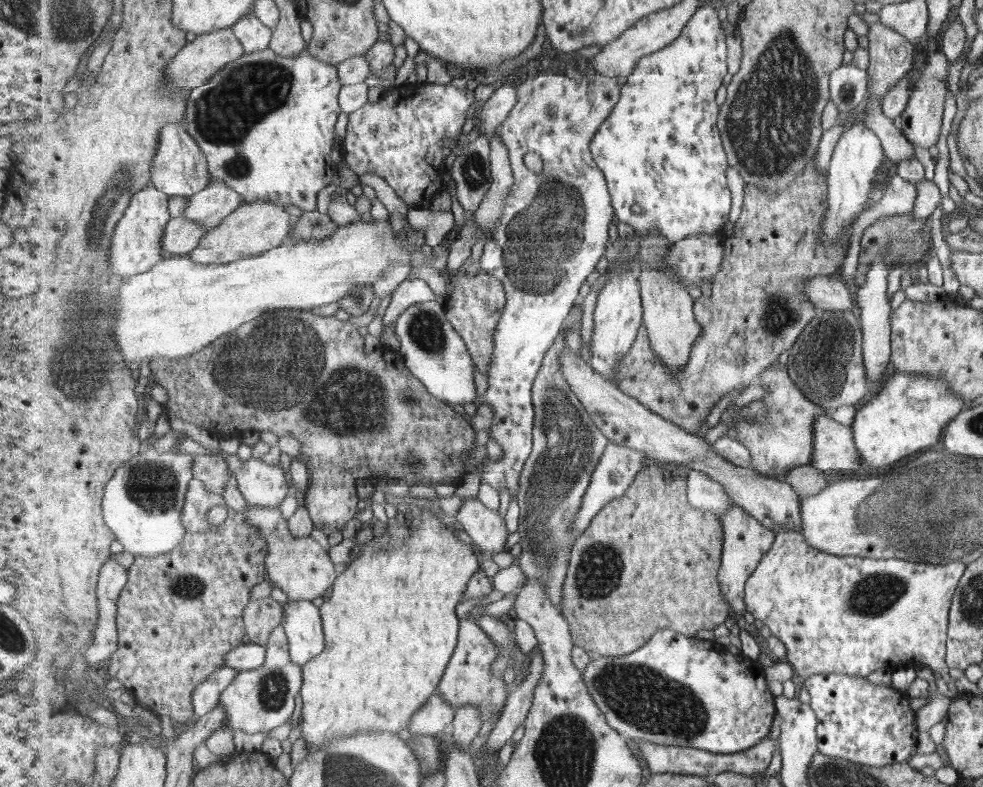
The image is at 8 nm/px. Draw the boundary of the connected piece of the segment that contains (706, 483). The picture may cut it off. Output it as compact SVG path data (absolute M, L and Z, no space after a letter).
M690 469L684 475L690 503L704 513L715 514L723 521L725 512L734 504L723 484L697 469Z

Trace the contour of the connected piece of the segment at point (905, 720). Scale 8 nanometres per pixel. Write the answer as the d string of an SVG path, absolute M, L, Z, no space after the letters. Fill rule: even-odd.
M819 673L809 676L804 687L810 694L810 705L818 719L818 750L825 756L847 759L870 767L887 767L903 762L913 752L913 712L907 706L907 696L885 685L872 684L865 677L843 673Z

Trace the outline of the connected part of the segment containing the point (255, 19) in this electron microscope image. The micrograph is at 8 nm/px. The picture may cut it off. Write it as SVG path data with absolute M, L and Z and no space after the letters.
M256 12L247 14L233 27L237 38L245 48L246 54L262 51L270 52L272 40L272 28L269 28L257 15Z

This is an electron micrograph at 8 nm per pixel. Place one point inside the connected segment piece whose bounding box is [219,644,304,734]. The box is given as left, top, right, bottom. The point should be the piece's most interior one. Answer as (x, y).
(243, 698)

